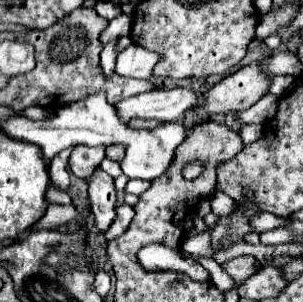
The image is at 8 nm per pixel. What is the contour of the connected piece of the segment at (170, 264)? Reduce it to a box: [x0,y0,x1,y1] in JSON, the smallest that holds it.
[137,243,209,281]

